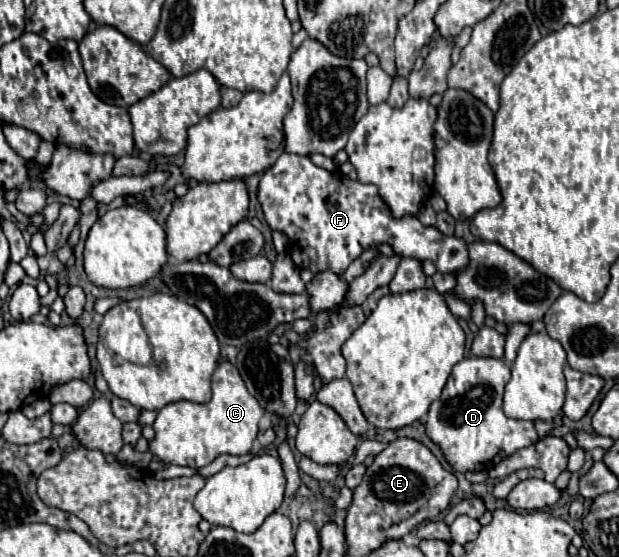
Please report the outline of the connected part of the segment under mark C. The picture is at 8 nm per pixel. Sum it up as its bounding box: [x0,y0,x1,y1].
[148,362,264,468]

